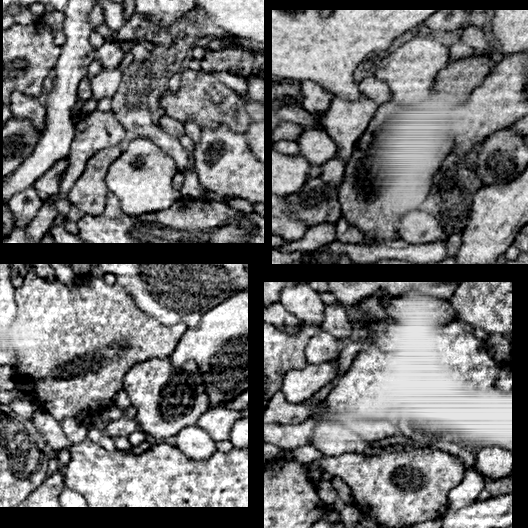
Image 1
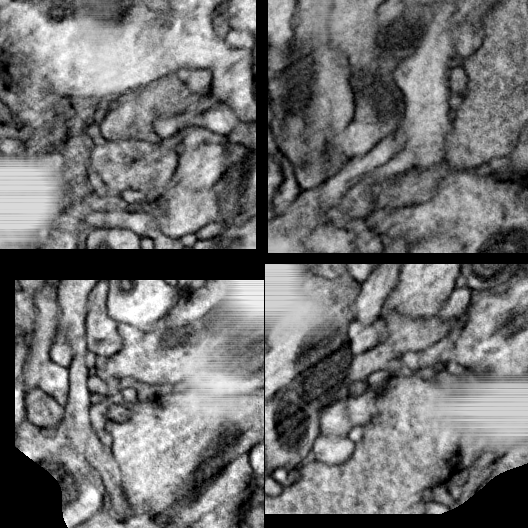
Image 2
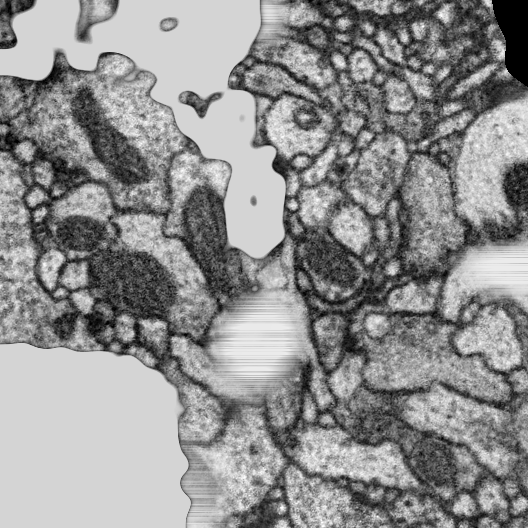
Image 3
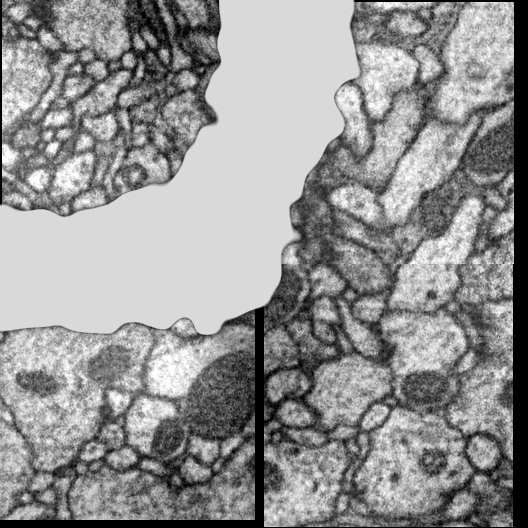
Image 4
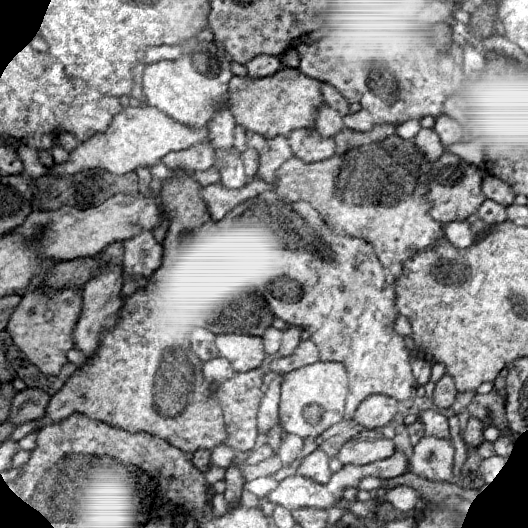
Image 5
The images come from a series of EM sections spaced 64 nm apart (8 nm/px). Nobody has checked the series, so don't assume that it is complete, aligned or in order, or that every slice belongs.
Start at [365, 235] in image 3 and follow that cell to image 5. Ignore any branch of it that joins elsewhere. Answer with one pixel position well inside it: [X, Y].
[244, 352]

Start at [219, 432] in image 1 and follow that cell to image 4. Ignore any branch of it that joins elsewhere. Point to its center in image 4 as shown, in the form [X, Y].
[206, 450]

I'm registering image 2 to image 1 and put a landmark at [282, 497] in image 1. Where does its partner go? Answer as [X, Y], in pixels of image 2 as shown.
[413, 409]

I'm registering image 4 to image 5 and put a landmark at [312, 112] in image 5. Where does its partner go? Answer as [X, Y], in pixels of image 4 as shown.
[306, 412]

